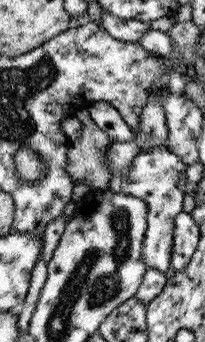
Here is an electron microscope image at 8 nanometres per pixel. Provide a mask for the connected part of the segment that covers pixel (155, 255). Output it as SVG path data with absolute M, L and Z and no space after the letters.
M164 146L155 147L151 152L141 153L131 161L129 172L112 175L107 188L117 194L133 195L147 203L147 229L142 245L142 258L148 268L165 273L170 265L174 246L173 218L183 210L185 198L186 164L181 158Z

